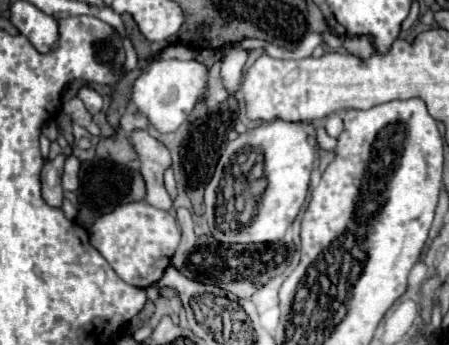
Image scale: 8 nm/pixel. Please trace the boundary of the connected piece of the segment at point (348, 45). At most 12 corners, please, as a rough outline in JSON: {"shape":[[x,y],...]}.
{"shape":[[347,37],[344,47],[359,58],[375,52],[373,38]]}

